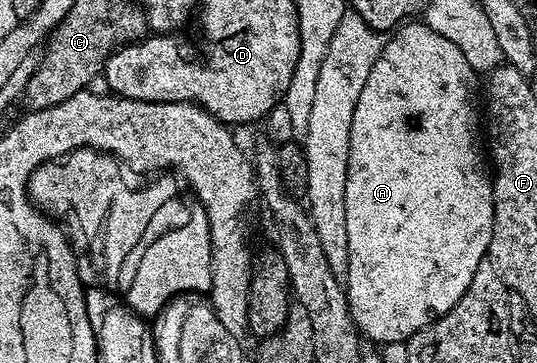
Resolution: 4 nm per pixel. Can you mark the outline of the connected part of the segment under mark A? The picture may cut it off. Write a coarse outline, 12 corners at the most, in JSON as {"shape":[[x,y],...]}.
{"shape":[[424,21],[349,130],[343,290],[366,340],[489,254],[478,76]]}

